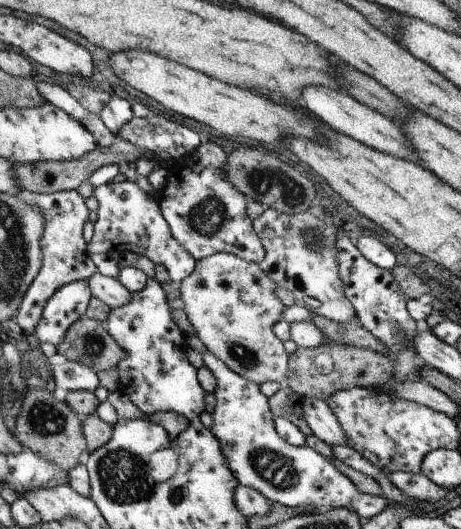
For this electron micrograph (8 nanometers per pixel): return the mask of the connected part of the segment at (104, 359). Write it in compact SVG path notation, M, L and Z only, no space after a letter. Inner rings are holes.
M85 315L66 332L56 351L68 361L87 365L96 373L116 367L124 356L124 350L106 326Z

